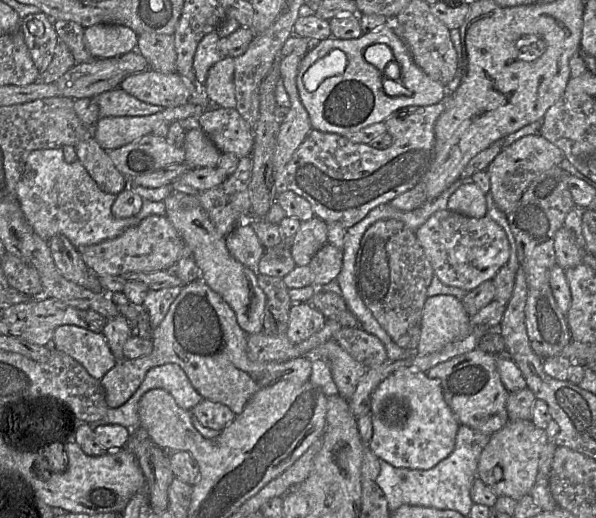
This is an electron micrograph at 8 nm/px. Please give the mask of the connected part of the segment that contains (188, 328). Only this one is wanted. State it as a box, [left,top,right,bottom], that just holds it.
[100,279,310,416]

